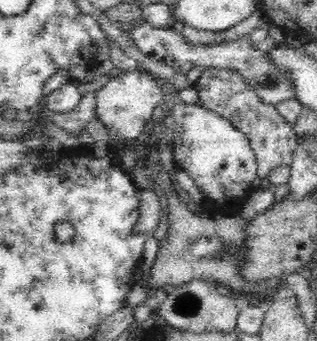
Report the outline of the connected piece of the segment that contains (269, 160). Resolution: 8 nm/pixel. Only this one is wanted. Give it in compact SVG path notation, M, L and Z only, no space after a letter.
M215 66L203 68L201 77L192 86L198 90L199 107L208 109L229 121L249 139L258 158L258 177L266 178L275 167L291 165L300 136L295 127L280 114L276 105L260 100L258 93L249 88L247 82L237 72Z

